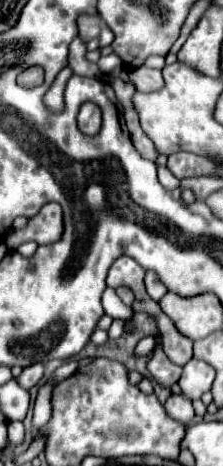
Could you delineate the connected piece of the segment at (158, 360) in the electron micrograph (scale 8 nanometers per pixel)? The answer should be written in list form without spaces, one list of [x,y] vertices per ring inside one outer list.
[[[155,336],[155,349],[152,353],[152,357],[148,363],[146,363],[146,369],[148,369],[148,375],[158,383],[162,385],[164,389],[170,389],[174,383],[178,383],[182,373],[182,367],[173,364],[161,348],[161,341],[158,336]]]

